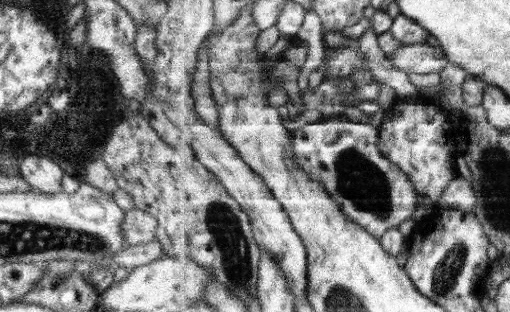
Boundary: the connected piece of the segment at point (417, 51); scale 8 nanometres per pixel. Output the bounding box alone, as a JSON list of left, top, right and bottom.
[390,42,451,75]

